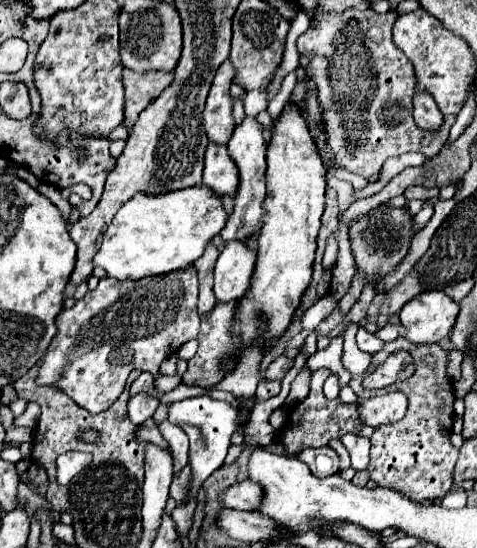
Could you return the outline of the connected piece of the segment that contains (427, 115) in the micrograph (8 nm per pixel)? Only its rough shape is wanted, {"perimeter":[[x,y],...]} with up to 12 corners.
{"perimeter":[[414,88],[414,120],[424,130],[442,124],[442,112],[426,90]]}

